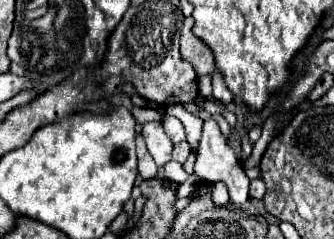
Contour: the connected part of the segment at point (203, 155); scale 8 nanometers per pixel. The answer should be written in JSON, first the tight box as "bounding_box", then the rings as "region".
{"bounding_box":[194,121,250,205],"region":[[[204,121],[202,125],[202,139],[196,151],[194,173],[204,183],[222,181],[228,187],[230,201],[234,205],[242,205],[248,201],[250,179],[238,165],[238,157],[220,133],[216,121]]]}

